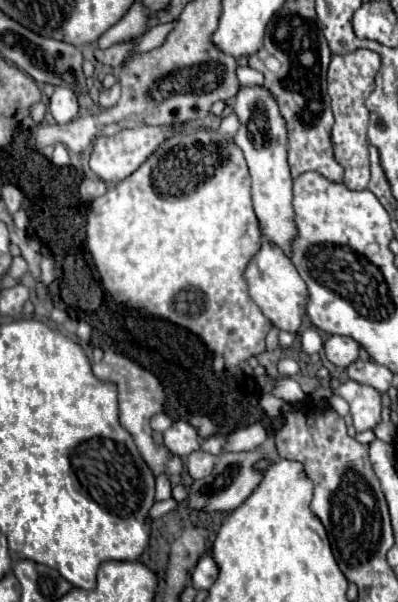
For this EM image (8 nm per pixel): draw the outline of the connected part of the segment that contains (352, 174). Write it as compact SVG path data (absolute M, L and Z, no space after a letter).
M355 49L353 53L333 55L327 71L327 93L331 97L331 109L335 123L331 129L333 157L343 167L343 185L353 191L361 191L369 183L369 143L367 143L367 123L369 111L365 101L373 91L373 81L379 71L379 55L369 49Z

